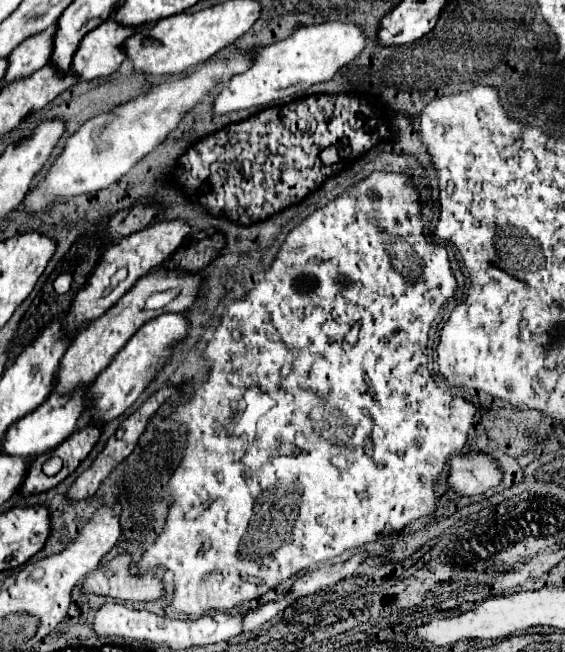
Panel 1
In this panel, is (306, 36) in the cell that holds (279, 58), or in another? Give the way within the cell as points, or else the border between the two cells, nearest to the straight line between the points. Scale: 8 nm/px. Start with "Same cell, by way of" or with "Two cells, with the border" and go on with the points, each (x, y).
Same cell, by way of (291, 50)

